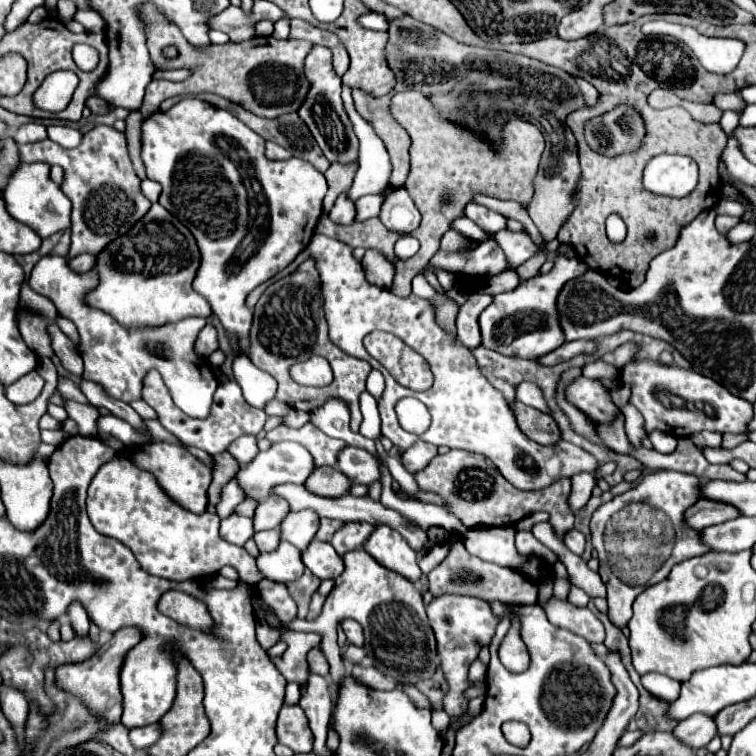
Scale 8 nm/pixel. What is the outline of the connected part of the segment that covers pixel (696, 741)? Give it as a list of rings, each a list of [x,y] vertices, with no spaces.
[[[698,713],[694,717],[680,721],[672,733],[674,737],[678,737],[678,741],[690,745],[690,749],[702,749],[712,741],[712,737],[716,737],[716,725],[712,717]]]

